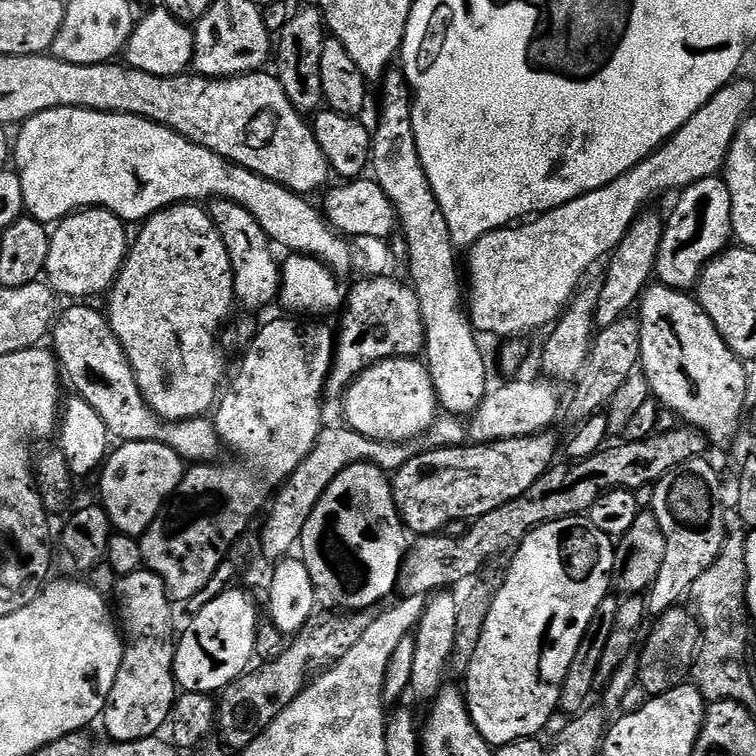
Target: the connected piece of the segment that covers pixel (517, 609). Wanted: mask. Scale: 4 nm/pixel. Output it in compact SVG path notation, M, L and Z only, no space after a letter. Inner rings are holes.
M587 515L567 516L561 520L555 520L549 524L538 526L526 536L518 547L511 553L510 563L507 565L505 581L502 588L496 592L495 598L490 606L490 614L486 614L486 626L482 626L482 638L478 638L478 650L474 650L474 658L468 667L466 677L466 699L468 712L472 716L472 725L482 734L482 738L488 744L499 746L509 744L515 740L526 740L536 738L545 731L547 720L558 711L560 707L560 687L570 670L570 662L574 662L574 654L578 654L578 646L584 641L586 630L590 626L590 618L594 618L594 610L603 602L605 596L610 592L610 581L612 579L612 567L616 561L616 550L613 537L608 536L598 526L589 522Z

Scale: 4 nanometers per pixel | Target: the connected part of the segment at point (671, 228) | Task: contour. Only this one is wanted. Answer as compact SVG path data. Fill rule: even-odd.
M719 175L699 180L697 184L692 184L689 188L683 189L679 196L680 201L677 202L672 217L667 217L664 226L664 237L660 240L660 253L656 256L655 275L658 277L659 283L666 285L668 288L688 290L691 289L691 284L693 287L699 281L704 267L715 256L720 255L729 247L730 241L733 239L732 203L730 202L728 187Z

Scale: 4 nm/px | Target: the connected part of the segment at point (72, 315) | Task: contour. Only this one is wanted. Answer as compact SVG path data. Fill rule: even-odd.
M76 302L73 308L68 308L64 313L61 311L55 317L54 327L50 332L51 351L54 353L57 361L62 365L63 375L73 384L75 395L80 396L86 402L90 402L90 406L94 406L94 410L98 414L98 418L102 418L102 422L106 422L109 433L113 437L117 436L117 441L127 442L158 442L170 446L179 454L180 459L185 462L212 462L217 459L216 456L222 452L222 441L220 435L216 433L215 423L208 418L197 418L194 420L174 420L166 421L154 411L152 407L144 400L142 390L136 381L134 370L130 366L130 362L126 358L126 354L122 350L122 346L118 342L118 338L114 334L114 330L108 325L108 317L103 311L100 312L96 308L87 308L87 303Z

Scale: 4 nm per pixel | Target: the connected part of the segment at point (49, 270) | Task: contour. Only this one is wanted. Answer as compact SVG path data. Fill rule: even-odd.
M86 208L65 216L55 225L49 242L49 257L46 258L44 271L47 283L53 293L72 298L88 298L96 296L99 292L107 293L116 283L116 277L121 275L126 264L126 257L130 247L130 235L126 229L125 221L120 220L110 210L105 208Z

